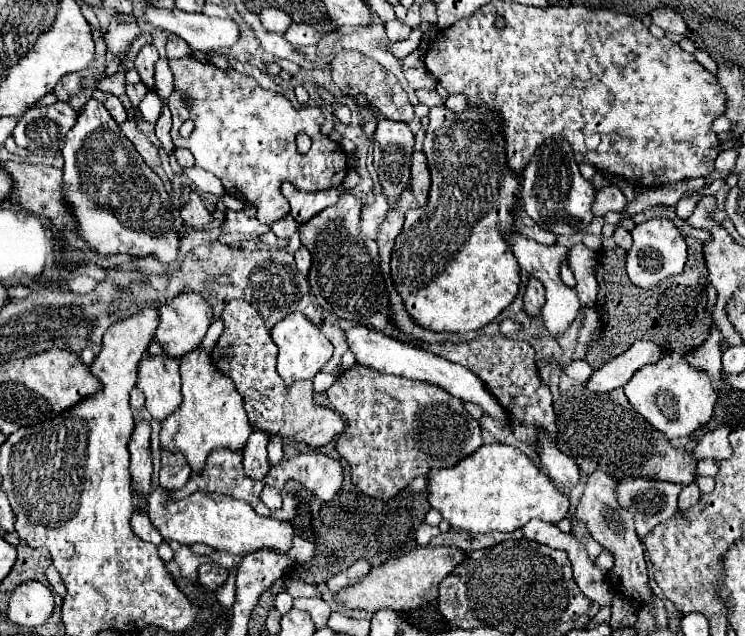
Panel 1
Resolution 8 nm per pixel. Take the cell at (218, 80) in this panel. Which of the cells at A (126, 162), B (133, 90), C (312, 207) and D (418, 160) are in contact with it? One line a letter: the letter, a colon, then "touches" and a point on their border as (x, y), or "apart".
A: apart
B: apart
C: touches (301, 190)
D: apart

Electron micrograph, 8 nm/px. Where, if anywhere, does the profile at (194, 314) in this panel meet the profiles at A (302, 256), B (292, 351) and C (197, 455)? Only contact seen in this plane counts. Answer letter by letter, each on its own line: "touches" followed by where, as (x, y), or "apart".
A: apart
B: apart
C: touches (189, 351)

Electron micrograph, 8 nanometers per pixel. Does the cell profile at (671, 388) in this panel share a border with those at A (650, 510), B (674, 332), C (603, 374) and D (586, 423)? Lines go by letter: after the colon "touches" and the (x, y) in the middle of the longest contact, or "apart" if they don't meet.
A: apart
B: touches (676, 351)
C: touches (643, 367)
D: touches (644, 417)

